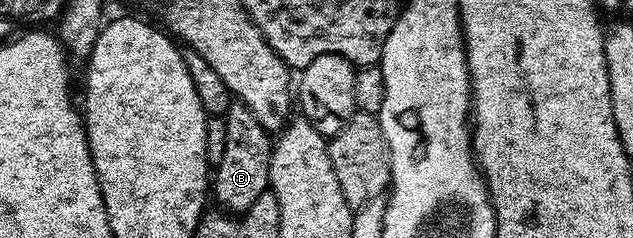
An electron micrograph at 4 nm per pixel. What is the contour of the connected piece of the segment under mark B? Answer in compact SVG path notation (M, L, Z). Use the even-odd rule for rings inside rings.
M232 102L227 114L222 117L225 124L225 153L221 163L213 169L213 199L227 213L242 213L269 190L269 161L273 139L269 132L249 113L244 103Z

